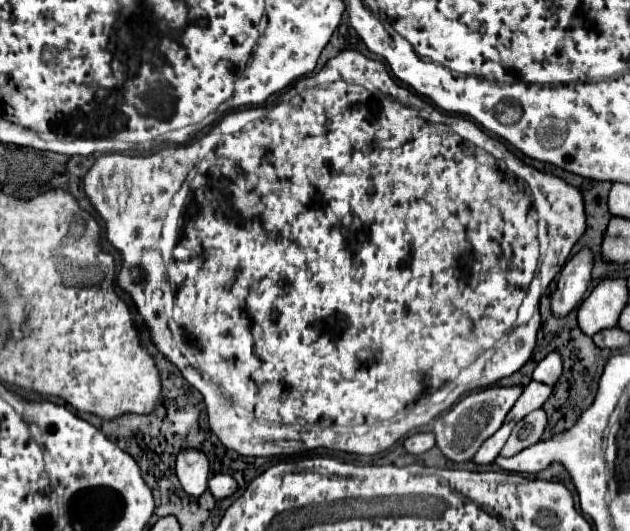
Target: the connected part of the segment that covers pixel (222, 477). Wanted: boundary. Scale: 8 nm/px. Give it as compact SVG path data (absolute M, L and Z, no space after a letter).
M216 474L208 480L208 490L210 494L216 498L216 500L222 500L222 498L228 498L236 492L236 480L228 474Z

